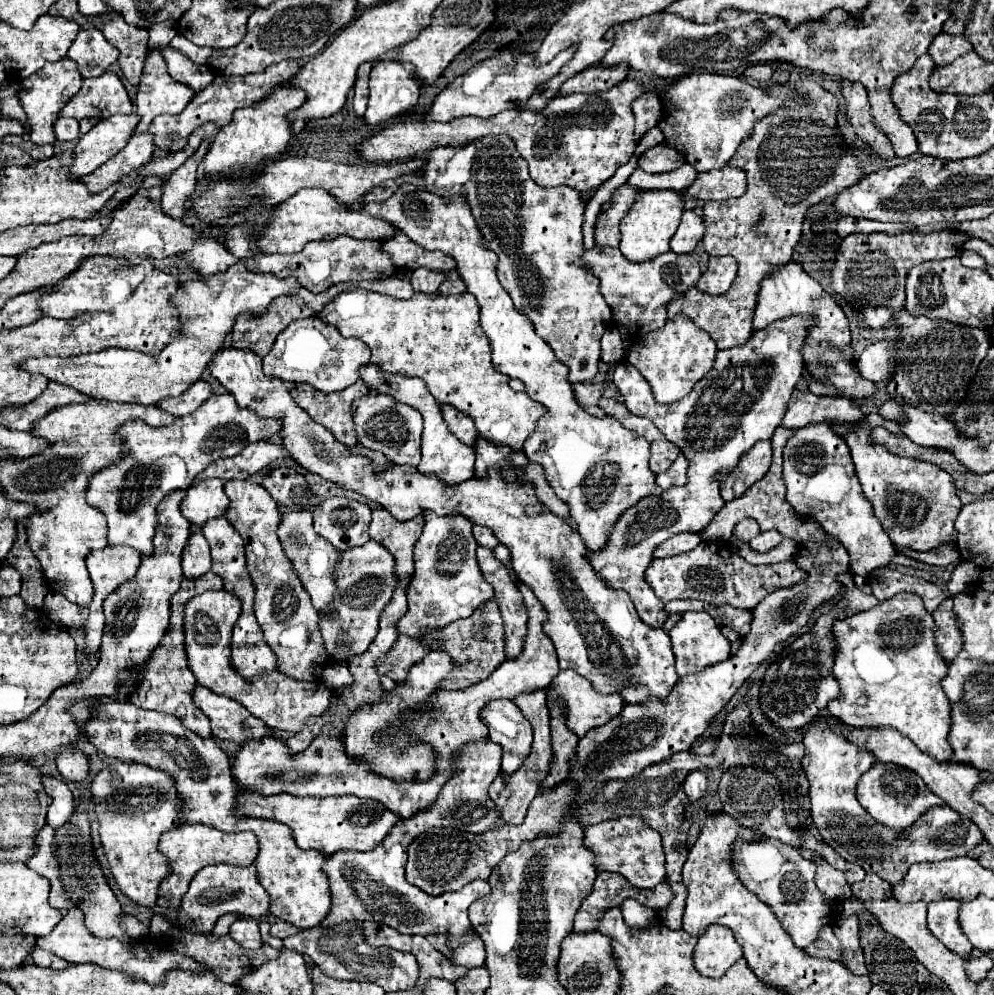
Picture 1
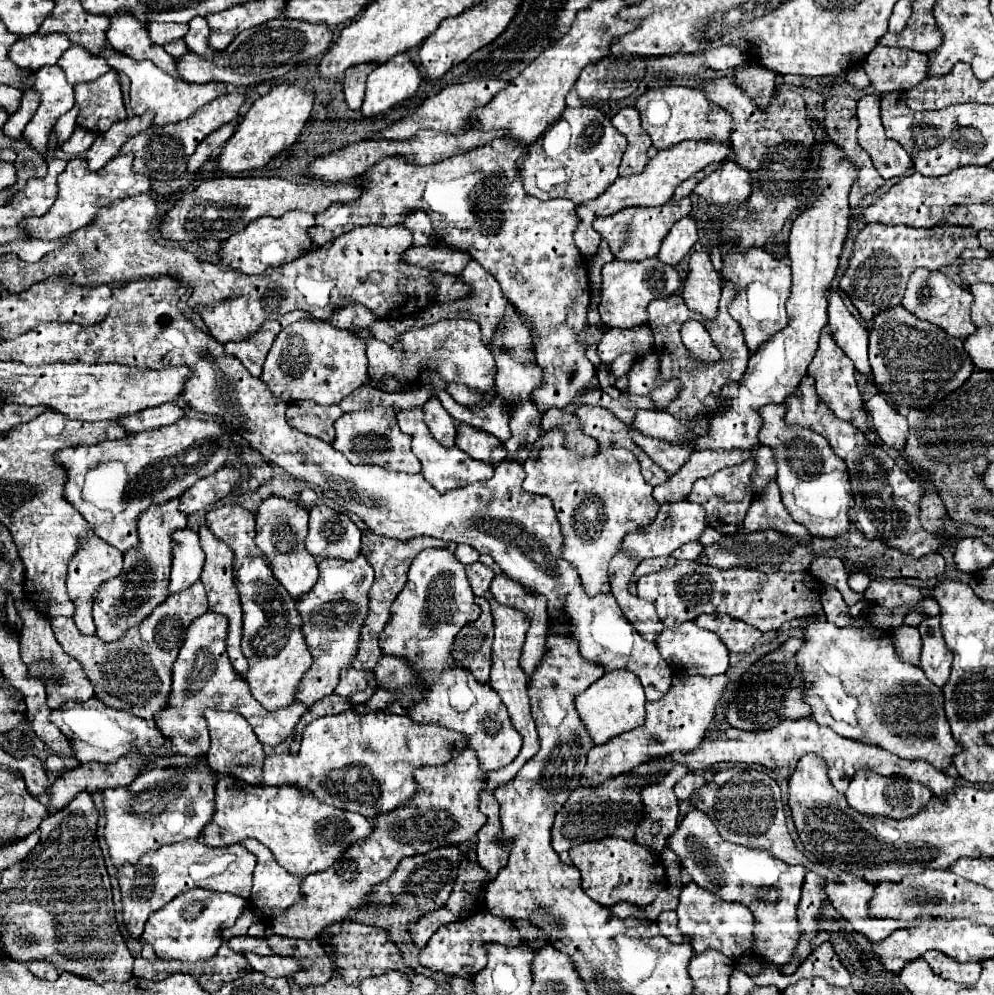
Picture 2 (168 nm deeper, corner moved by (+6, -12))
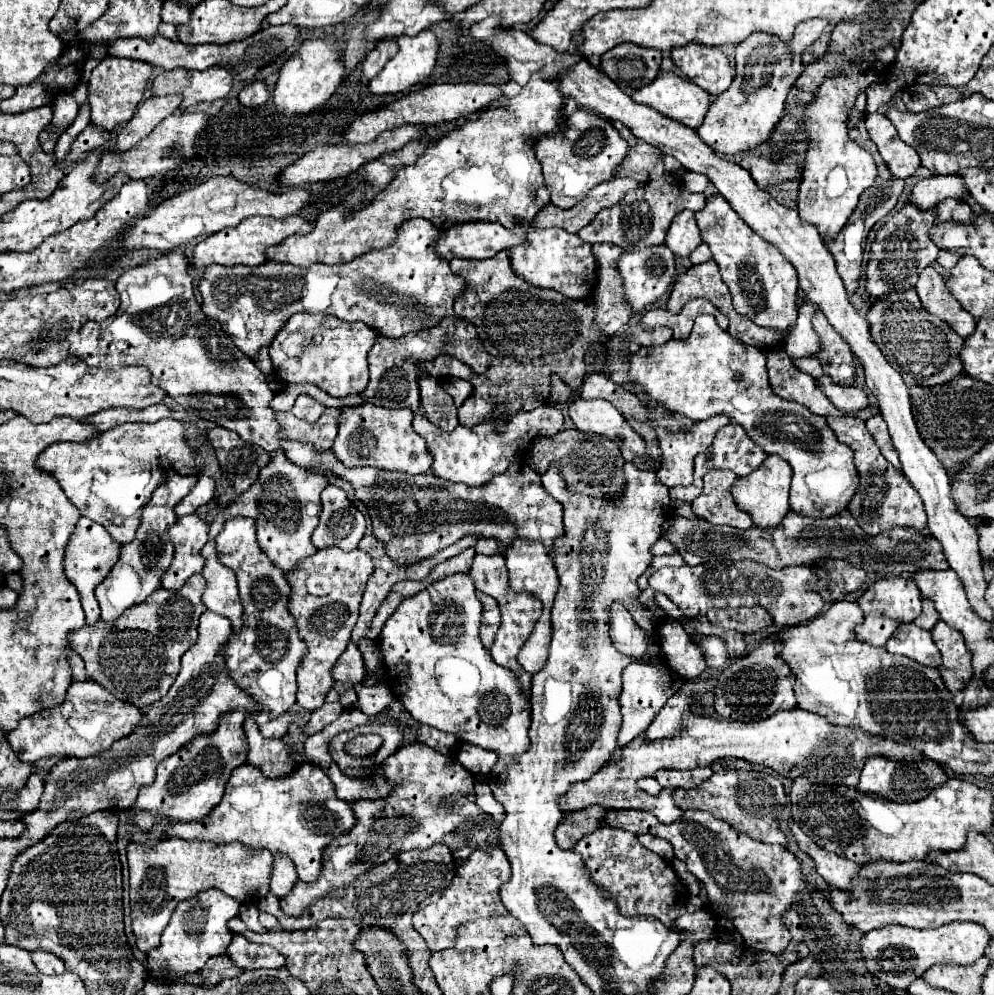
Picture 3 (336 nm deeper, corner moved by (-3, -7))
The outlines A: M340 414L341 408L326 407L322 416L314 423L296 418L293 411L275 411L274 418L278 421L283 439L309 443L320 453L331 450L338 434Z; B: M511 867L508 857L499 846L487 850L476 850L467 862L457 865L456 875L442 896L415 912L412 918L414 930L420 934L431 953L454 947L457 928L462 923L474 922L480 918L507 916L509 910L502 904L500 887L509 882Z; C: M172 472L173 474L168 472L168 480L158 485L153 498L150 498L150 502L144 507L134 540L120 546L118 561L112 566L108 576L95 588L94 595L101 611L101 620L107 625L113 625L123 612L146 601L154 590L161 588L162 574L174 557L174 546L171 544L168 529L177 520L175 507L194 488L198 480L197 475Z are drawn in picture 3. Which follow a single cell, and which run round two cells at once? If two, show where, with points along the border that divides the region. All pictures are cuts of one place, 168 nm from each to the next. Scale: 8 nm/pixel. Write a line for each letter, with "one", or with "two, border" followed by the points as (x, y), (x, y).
A: one
B: one
C: one

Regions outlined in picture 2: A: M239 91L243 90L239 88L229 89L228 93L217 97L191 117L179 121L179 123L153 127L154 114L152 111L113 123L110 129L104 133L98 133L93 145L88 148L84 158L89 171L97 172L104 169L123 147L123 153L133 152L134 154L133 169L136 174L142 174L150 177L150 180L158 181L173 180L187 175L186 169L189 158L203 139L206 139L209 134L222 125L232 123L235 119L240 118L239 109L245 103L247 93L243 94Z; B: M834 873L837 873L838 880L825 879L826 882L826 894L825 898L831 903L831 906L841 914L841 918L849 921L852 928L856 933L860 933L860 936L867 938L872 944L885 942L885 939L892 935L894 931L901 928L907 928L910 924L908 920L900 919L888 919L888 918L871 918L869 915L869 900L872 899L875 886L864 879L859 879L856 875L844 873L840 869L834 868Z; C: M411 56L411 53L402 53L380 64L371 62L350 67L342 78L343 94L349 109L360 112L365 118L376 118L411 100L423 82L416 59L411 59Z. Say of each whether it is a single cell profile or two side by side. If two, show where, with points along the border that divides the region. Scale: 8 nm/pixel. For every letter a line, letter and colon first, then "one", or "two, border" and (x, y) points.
A: two, border (151, 126), (132, 136), (123, 146)
B: one
C: two, border (376, 64), (366, 77), (360, 111)

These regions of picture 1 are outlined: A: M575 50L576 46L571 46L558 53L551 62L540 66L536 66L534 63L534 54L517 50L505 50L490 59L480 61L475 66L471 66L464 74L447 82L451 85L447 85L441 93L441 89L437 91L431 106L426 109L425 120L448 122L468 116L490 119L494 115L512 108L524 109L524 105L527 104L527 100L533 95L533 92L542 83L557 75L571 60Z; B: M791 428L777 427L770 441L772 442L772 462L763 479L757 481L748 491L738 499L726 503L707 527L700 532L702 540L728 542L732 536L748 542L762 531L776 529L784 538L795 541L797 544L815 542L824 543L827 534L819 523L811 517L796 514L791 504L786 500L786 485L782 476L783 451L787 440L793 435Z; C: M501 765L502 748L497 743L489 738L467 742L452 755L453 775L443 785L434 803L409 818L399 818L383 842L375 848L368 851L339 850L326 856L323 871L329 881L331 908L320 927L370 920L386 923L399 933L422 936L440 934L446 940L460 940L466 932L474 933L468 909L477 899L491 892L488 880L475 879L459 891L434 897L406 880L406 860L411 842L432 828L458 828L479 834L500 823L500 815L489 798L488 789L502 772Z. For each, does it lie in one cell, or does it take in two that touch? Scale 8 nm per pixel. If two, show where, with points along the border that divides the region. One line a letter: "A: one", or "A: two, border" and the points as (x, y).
A: one
B: two, border (761, 531), (752, 518), (744, 517), (733, 528), (732, 535)
C: one

